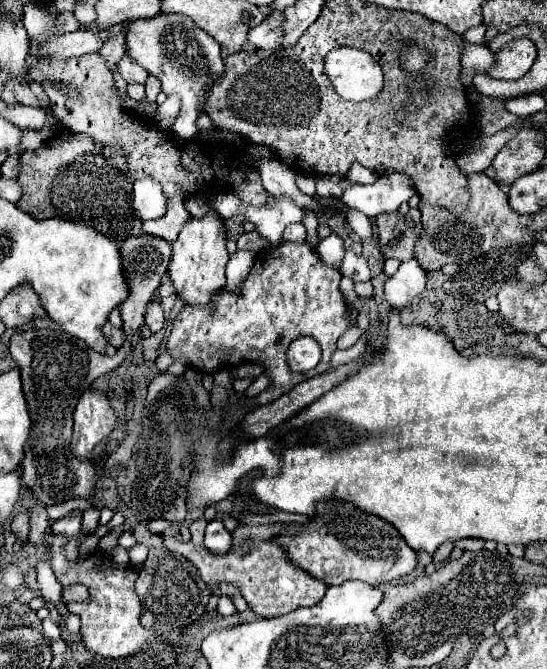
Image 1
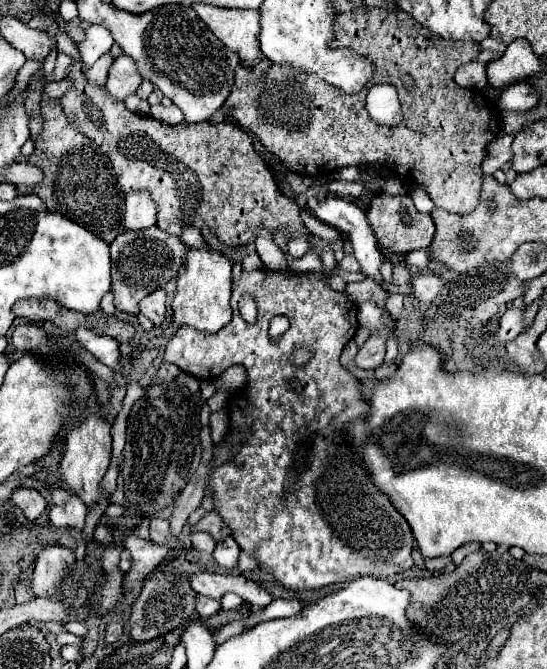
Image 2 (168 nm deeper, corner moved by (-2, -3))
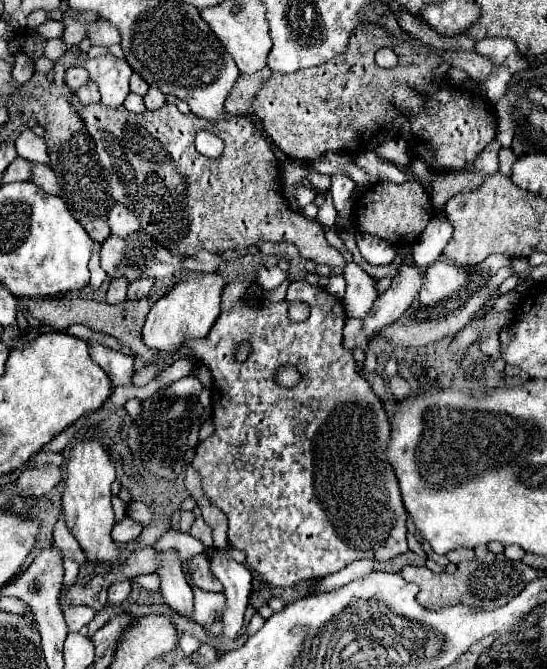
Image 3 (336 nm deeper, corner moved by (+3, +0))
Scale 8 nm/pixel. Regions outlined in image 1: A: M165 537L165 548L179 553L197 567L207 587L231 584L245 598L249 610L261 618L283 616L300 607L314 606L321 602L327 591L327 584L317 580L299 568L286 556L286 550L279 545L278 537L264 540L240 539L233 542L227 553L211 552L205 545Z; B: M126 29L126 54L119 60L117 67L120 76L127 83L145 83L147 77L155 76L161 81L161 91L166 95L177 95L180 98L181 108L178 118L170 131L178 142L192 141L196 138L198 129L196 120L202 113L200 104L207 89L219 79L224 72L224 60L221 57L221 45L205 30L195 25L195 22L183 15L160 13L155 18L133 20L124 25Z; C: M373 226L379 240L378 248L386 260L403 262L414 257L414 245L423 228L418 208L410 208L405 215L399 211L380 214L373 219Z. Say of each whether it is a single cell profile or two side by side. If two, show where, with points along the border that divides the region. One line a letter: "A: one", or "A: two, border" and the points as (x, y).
A: one
B: two, border (126, 54), (138, 63), (150, 74)
C: one

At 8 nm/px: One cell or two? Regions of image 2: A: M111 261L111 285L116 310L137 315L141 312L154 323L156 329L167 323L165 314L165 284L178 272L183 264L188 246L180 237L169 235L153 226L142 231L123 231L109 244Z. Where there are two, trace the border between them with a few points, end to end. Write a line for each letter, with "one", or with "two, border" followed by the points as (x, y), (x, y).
A: two, border (162, 289), (157, 288), (149, 292), (138, 303), (139, 311)

